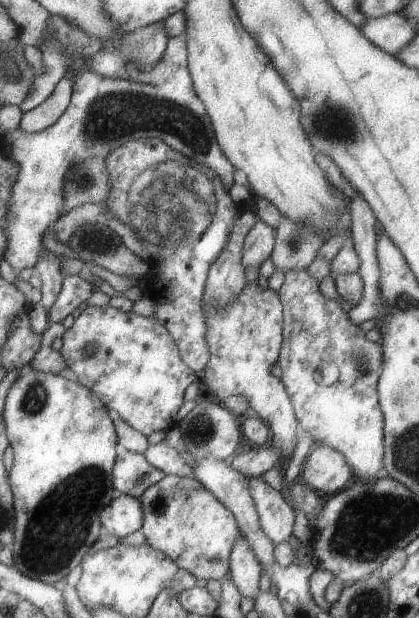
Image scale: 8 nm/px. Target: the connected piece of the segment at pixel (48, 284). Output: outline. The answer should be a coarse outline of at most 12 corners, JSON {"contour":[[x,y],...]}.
{"contour":[[44,249],[35,273],[50,310],[64,284],[60,257]]}

